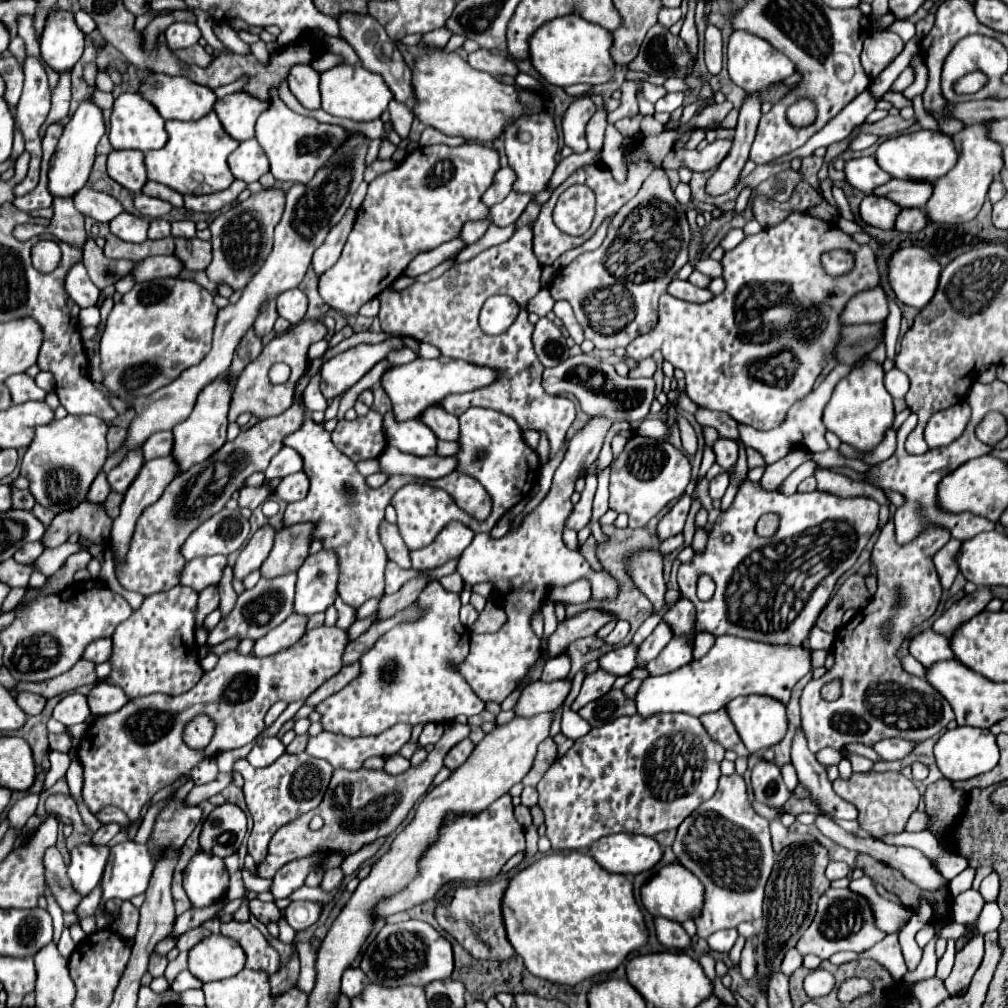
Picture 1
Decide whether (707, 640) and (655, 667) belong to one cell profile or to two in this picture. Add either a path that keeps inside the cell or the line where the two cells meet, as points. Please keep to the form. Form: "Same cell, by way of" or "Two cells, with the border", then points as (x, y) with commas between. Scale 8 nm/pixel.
Two cells, with the border (692, 640), (692, 644), (694, 647), (694, 660)

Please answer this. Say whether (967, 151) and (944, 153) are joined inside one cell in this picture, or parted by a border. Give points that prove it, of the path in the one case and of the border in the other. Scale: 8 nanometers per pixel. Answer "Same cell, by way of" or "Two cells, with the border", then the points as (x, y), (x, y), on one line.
Two cells, with the border (933, 184), (940, 177), (944, 177), (946, 173), (949, 173), (958, 160), (958, 152), (950, 135)

